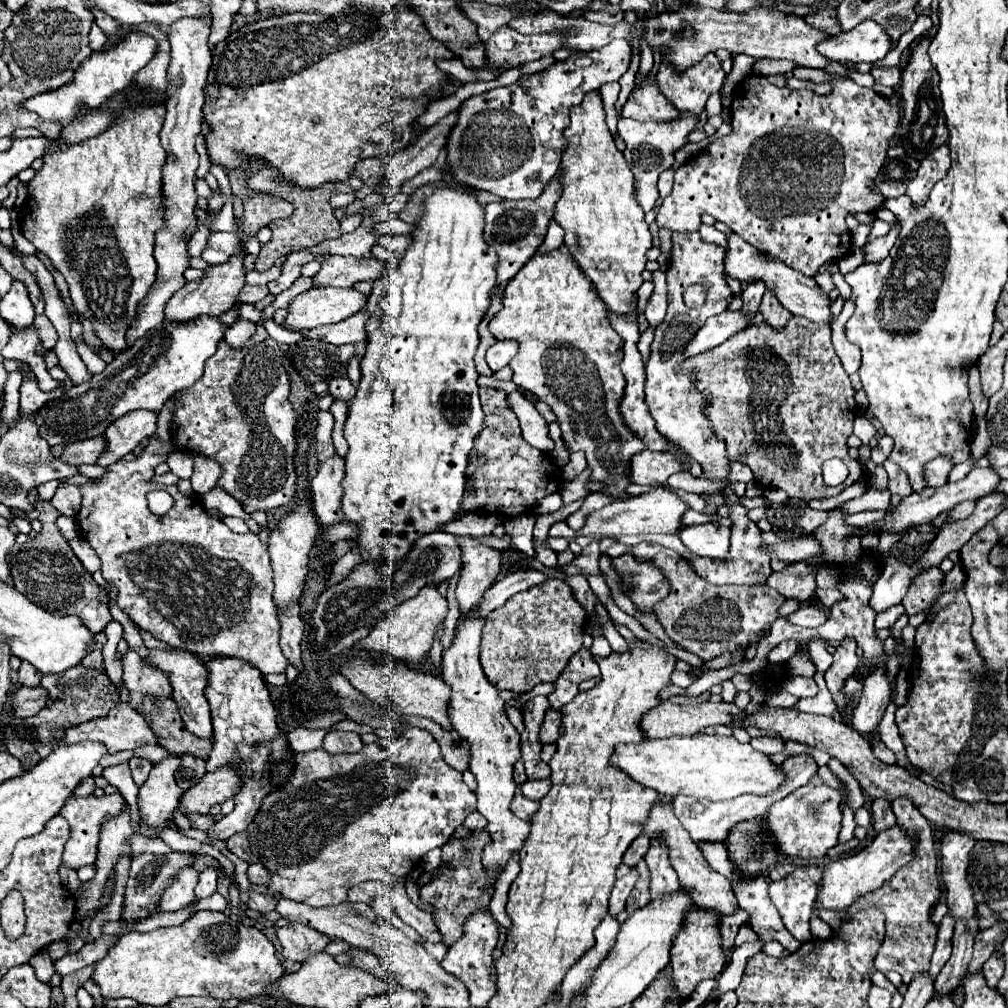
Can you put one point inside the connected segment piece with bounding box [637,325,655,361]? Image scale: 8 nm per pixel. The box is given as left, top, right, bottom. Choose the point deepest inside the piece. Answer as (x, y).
(647, 336)

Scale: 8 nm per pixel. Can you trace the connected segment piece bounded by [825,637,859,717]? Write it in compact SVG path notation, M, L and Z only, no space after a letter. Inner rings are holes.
M843 637L839 641L839 647L835 647L835 653L833 653L833 663L831 667L827 669L825 673L825 681L827 681L827 687L829 691L833 693L833 701L837 703L839 707L839 713L845 717L845 709L849 705L849 697L839 693L843 681L857 669L859 665L859 657L855 655L855 649L857 649L857 643L853 641L853 637Z

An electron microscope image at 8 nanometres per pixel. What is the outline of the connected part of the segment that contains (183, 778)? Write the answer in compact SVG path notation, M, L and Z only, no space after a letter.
M183 755L181 765L179 765L177 773L175 773L175 779L177 779L177 785L181 789L189 789L191 785L199 783L205 773L207 773L207 769L205 769L203 759L193 757L193 755Z

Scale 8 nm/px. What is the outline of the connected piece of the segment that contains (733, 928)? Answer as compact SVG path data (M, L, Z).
M737 909L733 915L729 917L721 917L719 921L719 937L721 937L721 949L725 951L725 955L729 955L733 951L733 939L737 935L737 929L749 919L749 913L745 913L743 909Z

